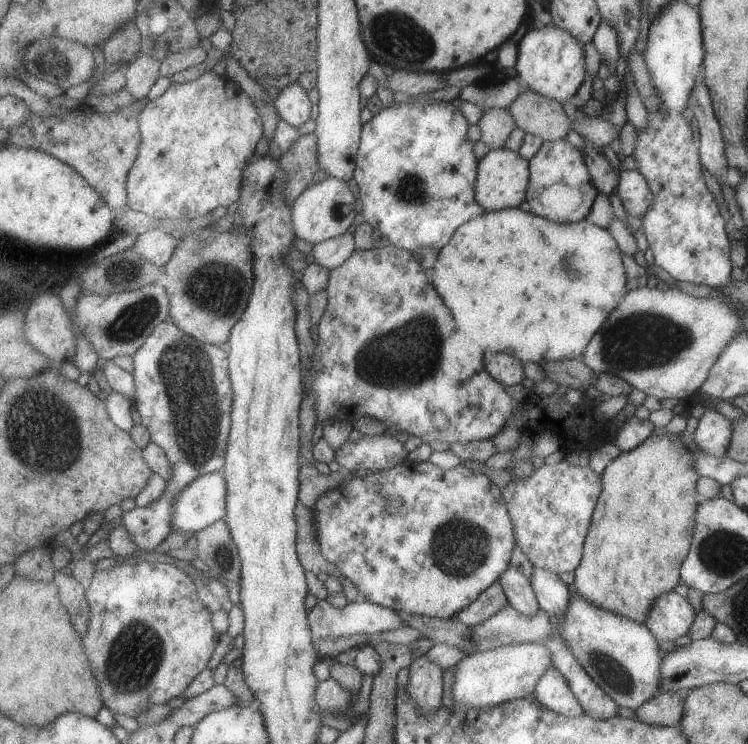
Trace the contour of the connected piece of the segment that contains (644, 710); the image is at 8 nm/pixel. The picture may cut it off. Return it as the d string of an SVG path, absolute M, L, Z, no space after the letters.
M657 691L633 712L633 719L648 725L677 725L683 712L683 693Z

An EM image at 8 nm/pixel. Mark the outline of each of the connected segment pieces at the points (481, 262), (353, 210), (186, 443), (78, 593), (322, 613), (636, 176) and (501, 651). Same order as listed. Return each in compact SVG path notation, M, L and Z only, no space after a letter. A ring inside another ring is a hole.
M517 206L515 208L504 208L498 211L489 211L481 213L477 218L471 218L459 232L455 232L455 240L447 244L447 248L439 250L437 262L433 266L432 283L435 286L435 292L443 296L441 302L447 300L447 310L451 308L451 316L459 328L459 332L465 336L465 340L473 340L475 344L481 346L481 352L507 352L515 356L521 362L537 363L541 366L545 361L558 361L561 359L579 358L585 345L591 340L591 337L597 329L603 324L603 320L615 305L621 300L621 297L627 292L625 290L625 272L621 265L622 252L618 250L615 239L609 234L607 229L599 228L585 219L574 223L556 223L549 222L539 216L533 216L530 210L525 207Z
M327 177L323 182L311 185L297 197L293 206L294 229L299 239L316 245L323 241L344 235L352 230L357 218L357 198L346 180Z
M165 321L162 322L154 331L151 336L147 339L147 342L139 349L139 352L136 352L133 356L134 363L134 379L136 382L136 394L134 396L134 404L136 405L136 410L139 412L142 423L147 425L147 428L150 428L150 433L152 436L152 442L157 443L171 461L172 466L172 477L168 480L168 485L166 491L163 493L163 496L152 502L149 506L137 507L135 506L131 511L125 511L122 516L122 525L125 528L128 528L128 531L131 533L131 536L134 538L136 545L139 548L139 556L147 557L153 556L153 550L171 534L174 526L175 515L175 505L178 496L182 494L183 491L194 482L195 479L205 476L206 474L225 470L226 468L226 456L227 449L230 444L230 432L233 426L234 418L234 386L230 377L230 351L227 346L214 345L211 343L203 342L202 340L192 337L190 334L187 334L182 328L179 328L178 324L175 324L175 321Z
M56 571L54 578L58 584L63 604L71 612L71 618L79 634L85 635L89 630L91 620L90 604L86 595L86 588L72 574L65 575Z
M328 598L321 599L310 612L309 620L314 638L323 639L335 639L343 636L353 636L353 634L387 632L387 630L397 630L397 628L405 625L398 612L363 598L359 598L354 603L349 603L343 608L332 605Z
M620 170L616 194L627 215L642 218L653 200L652 192L639 171Z
M513 643L480 653L469 652L454 666L456 671L451 686L453 703L471 708L489 708L513 699L529 698L537 681L550 666L550 654L543 643Z

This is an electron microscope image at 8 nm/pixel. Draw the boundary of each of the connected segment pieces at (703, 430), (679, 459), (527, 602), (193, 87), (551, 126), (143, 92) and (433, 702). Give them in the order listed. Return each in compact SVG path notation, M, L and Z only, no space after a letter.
M706 409L698 418L696 429L691 439L703 453L714 457L726 454L732 435L732 421L719 411Z
M664 433L663 435L649 435L639 446L627 452L620 452L618 456L607 463L600 475L602 489L597 497L597 502L592 512L592 519L589 523L584 543L582 544L582 555L578 566L574 568L573 583L577 593L584 596L595 606L600 606L605 610L640 623L643 623L642 620L646 617L652 600L656 599L661 593L669 592L679 583L680 566L685 555L688 553L694 533L694 516L698 505L697 502L695 502L695 482L697 482L700 476L694 469L694 456L692 452L683 445L678 434L679 433Z
M514 543L507 567L496 580L502 588L507 602L520 615L530 617L538 608L529 577L532 564L517 544Z
M215 70L207 71L194 81L171 83L160 97L150 100L138 118L142 148L128 176L128 203L131 208L158 219L188 220L239 201L243 171L265 134L263 120L253 101L238 83Z
M521 80L518 83L522 88L521 92L508 106L515 126L524 133L542 138L543 141L565 139L571 124L566 119L563 104L532 91Z
M142 53L125 68L125 72L127 75L126 89L129 89L138 100L144 99L161 76L161 61L150 54Z
M418 655L408 663L408 693L418 704L418 711L426 715L441 704L441 673L443 670L425 655Z

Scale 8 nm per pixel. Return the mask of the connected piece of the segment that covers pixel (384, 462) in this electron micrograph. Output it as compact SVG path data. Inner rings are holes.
M362 435L355 442L345 441L336 450L336 460L341 468L353 473L361 470L382 471L407 461L408 450L404 442L395 437Z

